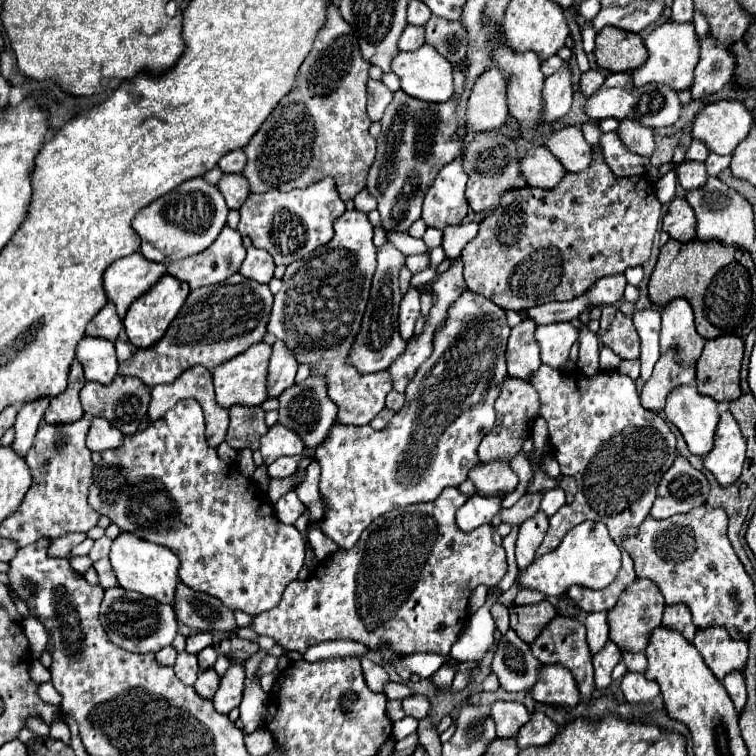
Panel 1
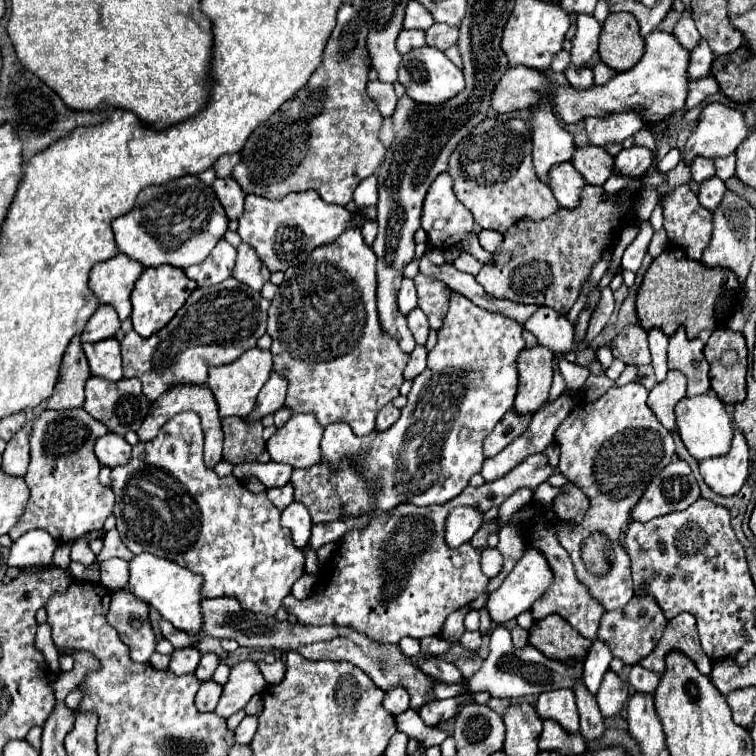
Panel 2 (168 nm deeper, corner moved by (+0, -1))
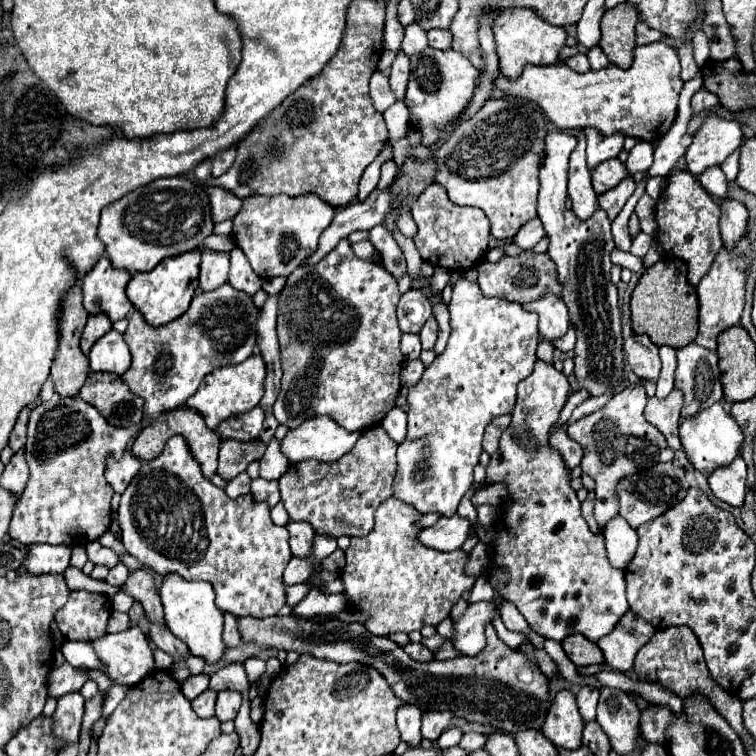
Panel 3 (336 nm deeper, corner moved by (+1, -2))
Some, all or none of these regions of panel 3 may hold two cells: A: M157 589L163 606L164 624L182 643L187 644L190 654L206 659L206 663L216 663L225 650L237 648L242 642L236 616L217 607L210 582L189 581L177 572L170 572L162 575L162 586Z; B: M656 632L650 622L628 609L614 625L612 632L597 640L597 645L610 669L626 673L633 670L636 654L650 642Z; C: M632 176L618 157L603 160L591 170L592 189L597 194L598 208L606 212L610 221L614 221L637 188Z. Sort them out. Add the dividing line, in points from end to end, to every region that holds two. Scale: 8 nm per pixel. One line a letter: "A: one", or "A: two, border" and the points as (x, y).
A: two, border (223, 612), (222, 642), (227, 648)
B: one
C: two, border (628, 172), (612, 187), (597, 195)

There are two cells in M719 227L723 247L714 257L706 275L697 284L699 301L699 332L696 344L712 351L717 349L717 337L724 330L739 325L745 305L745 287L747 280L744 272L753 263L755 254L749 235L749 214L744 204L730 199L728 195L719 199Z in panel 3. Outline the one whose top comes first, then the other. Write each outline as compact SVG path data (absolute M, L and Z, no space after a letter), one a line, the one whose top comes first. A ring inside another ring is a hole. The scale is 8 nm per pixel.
M728 195L719 199L719 227L723 245L732 248L743 238L748 228L749 214L744 204L730 199Z
M745 229L743 238L732 248L723 245L722 249L714 257L712 265L706 275L697 284L697 296L699 301L699 332L696 336L696 344L712 351L717 349L717 337L724 330L739 325L741 314L745 305L745 287L747 280L744 272L753 263L753 241L749 235L749 229Z

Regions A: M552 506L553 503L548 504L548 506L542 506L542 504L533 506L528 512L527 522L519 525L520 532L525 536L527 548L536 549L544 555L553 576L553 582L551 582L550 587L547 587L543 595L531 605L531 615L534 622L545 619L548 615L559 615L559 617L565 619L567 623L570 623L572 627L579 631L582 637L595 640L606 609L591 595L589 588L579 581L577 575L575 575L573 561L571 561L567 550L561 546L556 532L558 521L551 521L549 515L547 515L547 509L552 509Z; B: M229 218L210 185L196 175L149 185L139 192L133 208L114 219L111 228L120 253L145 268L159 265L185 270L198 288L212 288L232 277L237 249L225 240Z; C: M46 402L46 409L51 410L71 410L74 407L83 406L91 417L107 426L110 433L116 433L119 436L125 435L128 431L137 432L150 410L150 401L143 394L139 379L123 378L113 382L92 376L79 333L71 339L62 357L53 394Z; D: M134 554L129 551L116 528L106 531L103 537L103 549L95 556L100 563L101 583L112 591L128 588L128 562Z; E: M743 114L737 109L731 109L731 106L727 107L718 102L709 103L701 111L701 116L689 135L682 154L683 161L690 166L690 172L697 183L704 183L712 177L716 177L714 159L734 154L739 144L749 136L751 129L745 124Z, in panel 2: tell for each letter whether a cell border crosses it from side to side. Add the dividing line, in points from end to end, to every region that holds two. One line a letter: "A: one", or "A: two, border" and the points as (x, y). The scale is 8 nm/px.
A: one
B: two, border (224, 238), (217, 242), (204, 259), (190, 265), (186, 270)
C: two, border (91, 375), (86, 380), (83, 388), (83, 405)
D: two, border (128, 561), (124, 558), (113, 556), (100, 563)
E: two, border (713, 159), (698, 156), (690, 166)

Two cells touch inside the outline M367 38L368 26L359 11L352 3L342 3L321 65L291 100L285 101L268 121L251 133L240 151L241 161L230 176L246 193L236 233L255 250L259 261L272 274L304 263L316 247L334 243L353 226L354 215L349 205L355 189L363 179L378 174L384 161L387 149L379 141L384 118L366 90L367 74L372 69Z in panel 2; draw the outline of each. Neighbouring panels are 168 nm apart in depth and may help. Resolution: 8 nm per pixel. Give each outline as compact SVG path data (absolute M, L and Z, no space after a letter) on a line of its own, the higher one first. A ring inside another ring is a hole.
M342 3L335 28L324 49L321 65L312 73L307 84L294 93L291 100L285 101L268 121L251 133L241 149L241 161L230 177L235 179L244 193L274 200L288 193L313 190L327 203L349 207L359 183L370 175L378 174L387 149L379 141L379 130L384 118L366 90L369 82L367 74L372 69L367 38L368 26L359 11L355 10L352 3Z
M313 190L288 193L274 200L246 194L236 233L255 250L259 261L273 274L304 263L316 247L334 243L353 226L353 220L351 207L327 203Z

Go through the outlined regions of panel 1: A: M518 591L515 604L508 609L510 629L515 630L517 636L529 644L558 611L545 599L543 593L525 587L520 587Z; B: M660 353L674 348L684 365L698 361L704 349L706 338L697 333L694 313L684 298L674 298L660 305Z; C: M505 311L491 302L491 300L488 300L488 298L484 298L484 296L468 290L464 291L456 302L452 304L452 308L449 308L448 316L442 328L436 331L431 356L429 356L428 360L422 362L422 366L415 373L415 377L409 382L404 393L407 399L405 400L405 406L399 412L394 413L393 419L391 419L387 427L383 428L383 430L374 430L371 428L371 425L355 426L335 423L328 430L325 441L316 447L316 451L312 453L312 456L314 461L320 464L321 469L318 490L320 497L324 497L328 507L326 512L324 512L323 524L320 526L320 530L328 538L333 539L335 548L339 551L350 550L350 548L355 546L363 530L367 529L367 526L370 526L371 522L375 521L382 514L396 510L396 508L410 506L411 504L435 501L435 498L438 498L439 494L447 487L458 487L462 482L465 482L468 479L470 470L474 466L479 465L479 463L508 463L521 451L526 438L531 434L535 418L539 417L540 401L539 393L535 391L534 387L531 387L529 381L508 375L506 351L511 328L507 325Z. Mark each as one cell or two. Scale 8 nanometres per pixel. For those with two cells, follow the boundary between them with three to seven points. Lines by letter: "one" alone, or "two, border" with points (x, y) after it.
A: two, border (544, 599), (532, 603), (514, 604)
B: one
C: two, border (507, 374), (494, 401), (494, 426), (482, 438), (476, 449), (480, 462)

